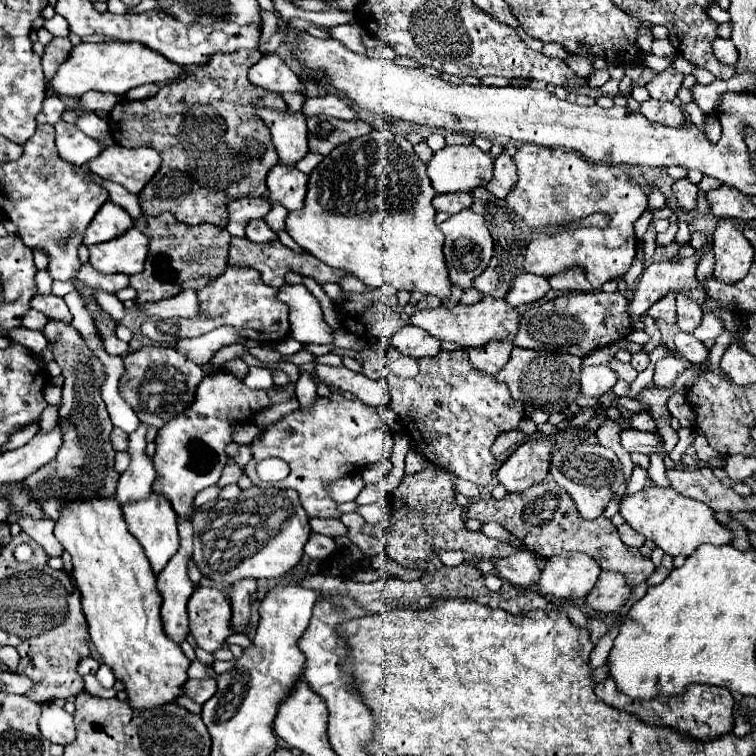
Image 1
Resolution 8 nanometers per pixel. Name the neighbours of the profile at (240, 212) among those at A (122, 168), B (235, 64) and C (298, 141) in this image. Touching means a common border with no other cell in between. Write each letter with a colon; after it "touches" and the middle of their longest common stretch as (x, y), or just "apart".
A: apart
B: touches (236, 199)
C: apart

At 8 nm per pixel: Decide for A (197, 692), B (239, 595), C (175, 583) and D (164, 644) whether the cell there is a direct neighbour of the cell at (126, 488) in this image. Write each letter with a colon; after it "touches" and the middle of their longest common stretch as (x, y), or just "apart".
A: apart
B: apart
C: apart
D: touches (117, 501)

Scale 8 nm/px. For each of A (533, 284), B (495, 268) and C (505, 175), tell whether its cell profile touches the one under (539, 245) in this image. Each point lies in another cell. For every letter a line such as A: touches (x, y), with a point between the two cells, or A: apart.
A: touches (535, 273)
B: touches (526, 224)
C: touches (517, 176)

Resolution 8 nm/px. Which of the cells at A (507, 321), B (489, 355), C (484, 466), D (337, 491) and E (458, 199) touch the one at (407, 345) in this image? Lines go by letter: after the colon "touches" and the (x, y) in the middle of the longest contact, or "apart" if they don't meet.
A: touches (424, 330)
B: apart
C: touches (431, 356)
D: apart
E: apart

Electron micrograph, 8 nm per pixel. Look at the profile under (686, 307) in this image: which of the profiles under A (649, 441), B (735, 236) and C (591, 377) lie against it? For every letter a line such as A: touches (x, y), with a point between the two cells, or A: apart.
A: apart
B: apart
C: apart

